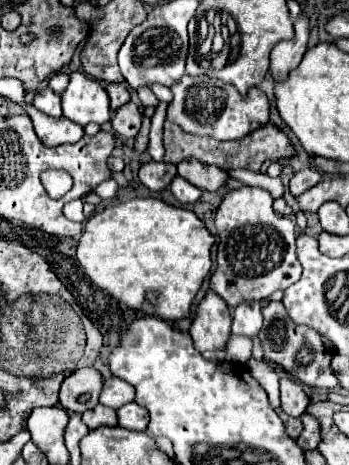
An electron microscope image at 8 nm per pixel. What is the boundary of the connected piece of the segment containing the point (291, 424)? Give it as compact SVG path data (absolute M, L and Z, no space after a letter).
M280 410L280 418L282 418L282 422L284 422L284 428L286 428L286 434L288 434L288 436L296 438L296 436L302 432L302 422L300 422L300 420L290 418L290 416L284 414L282 410Z

